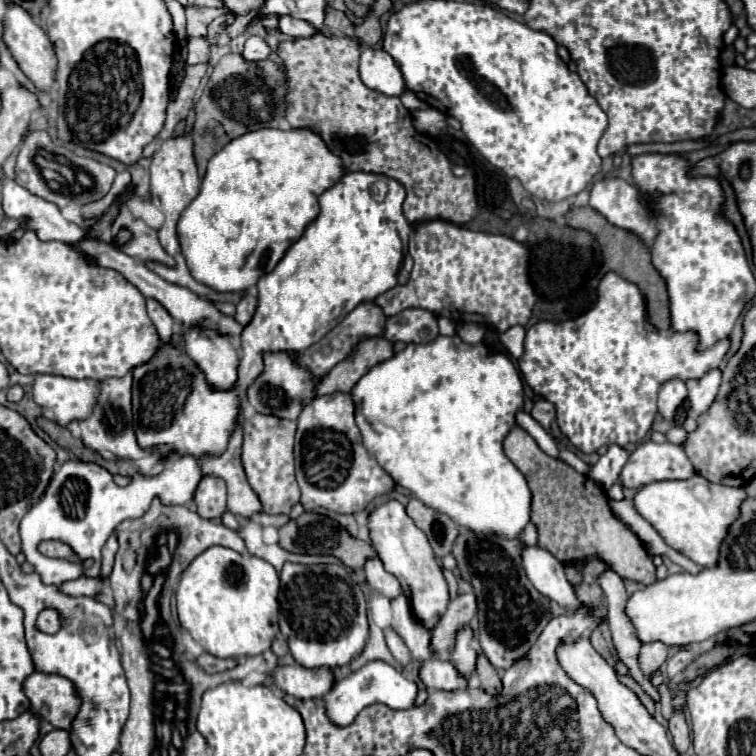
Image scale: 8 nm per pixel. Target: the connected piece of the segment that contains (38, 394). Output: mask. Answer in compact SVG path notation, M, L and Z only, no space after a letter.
M36 374L34 380L34 400L36 404L50 408L54 420L62 426L68 426L72 420L90 418L100 396L100 382L68 380L62 376Z

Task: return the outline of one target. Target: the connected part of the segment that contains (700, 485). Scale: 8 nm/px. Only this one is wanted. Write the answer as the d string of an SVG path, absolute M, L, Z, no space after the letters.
M702 476L690 480L662 480L646 484L634 496L636 510L656 528L668 546L682 552L702 568L710 568L718 560L718 544L726 536L726 528L738 518L738 504L746 498L744 488L712 484Z

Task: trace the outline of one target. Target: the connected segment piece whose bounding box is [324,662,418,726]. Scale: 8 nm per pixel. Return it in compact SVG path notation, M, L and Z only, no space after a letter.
M368 662L358 672L348 674L344 680L336 680L334 688L324 696L324 704L326 704L326 714L330 716L330 720L334 720L334 724L348 726L350 722L354 722L354 718L362 708L376 702L386 704L392 710L412 708L416 694L418 694L418 686L412 680L408 680L402 672L394 670L386 662Z

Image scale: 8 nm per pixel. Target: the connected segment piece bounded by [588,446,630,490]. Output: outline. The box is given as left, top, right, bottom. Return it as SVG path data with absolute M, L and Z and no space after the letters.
M608 446L608 452L604 456L600 456L600 460L590 468L588 478L594 480L596 484L600 484L604 490L610 490L616 482L618 476L628 460L628 452L620 446Z

